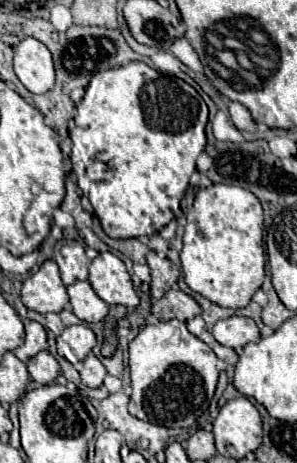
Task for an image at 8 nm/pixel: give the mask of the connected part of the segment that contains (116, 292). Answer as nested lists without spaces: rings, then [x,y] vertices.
[[[110,251],[100,253],[90,263],[90,277],[88,277],[94,293],[106,301],[108,305],[124,305],[126,309],[134,309],[138,305],[138,295],[132,287],[130,275],[126,265],[112,255]]]

